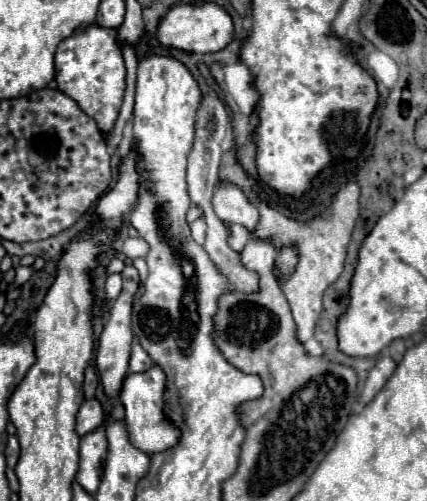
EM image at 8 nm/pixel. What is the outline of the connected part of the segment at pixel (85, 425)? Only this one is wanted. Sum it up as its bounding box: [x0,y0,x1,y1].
[75,399,103,437]

